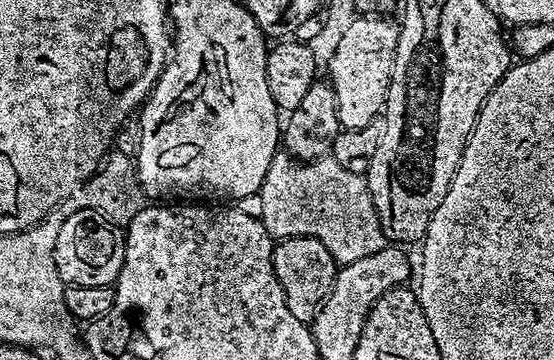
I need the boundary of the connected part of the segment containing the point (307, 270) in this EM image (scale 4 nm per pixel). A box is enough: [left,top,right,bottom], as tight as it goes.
[273,237,338,322]

